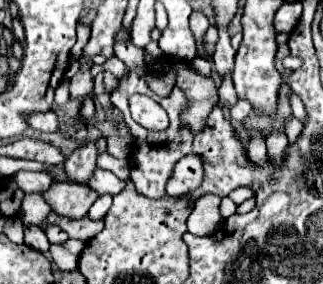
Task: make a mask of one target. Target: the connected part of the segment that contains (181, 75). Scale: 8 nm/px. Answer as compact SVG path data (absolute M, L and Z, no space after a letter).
M144 52L144 66L150 74L168 74L176 72L176 86L184 92L186 96L186 108L180 112L180 122L182 126L190 128L192 134L198 130L204 130L206 118L210 110L218 102L218 92L216 84L212 78L198 76L196 70L192 68L190 62L182 62L180 58L154 58L148 52Z

